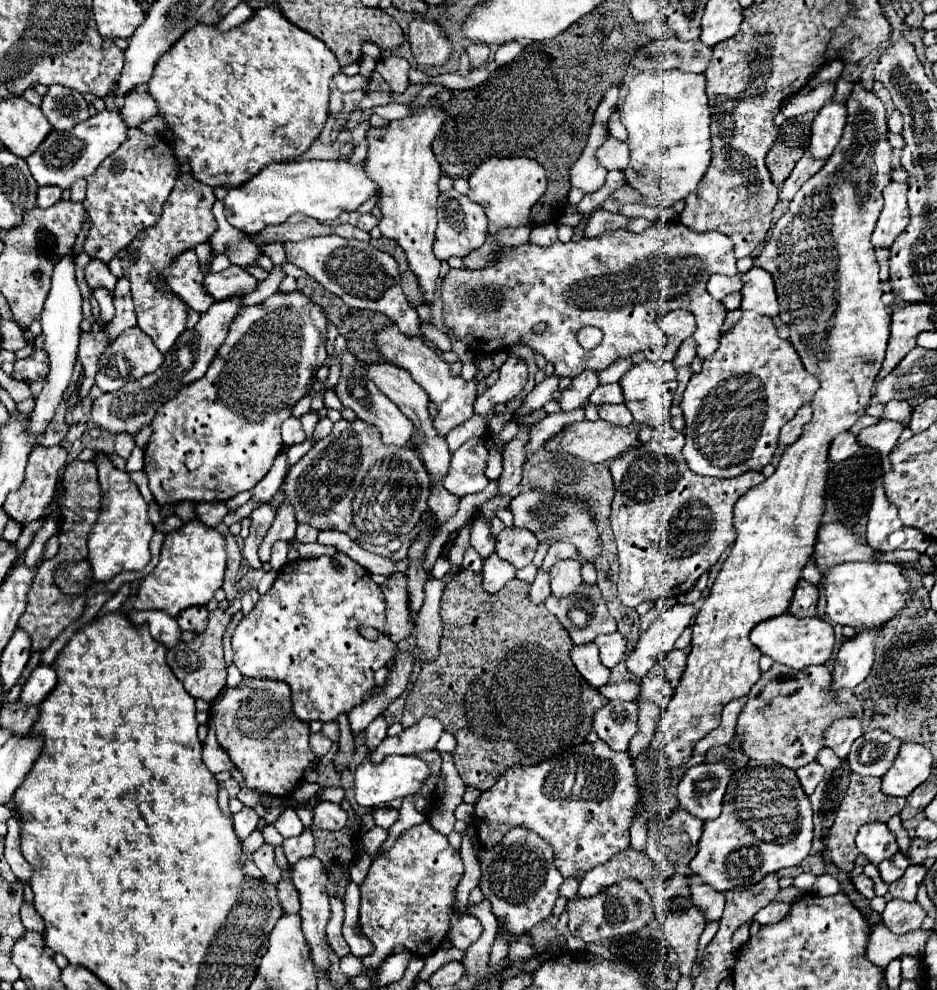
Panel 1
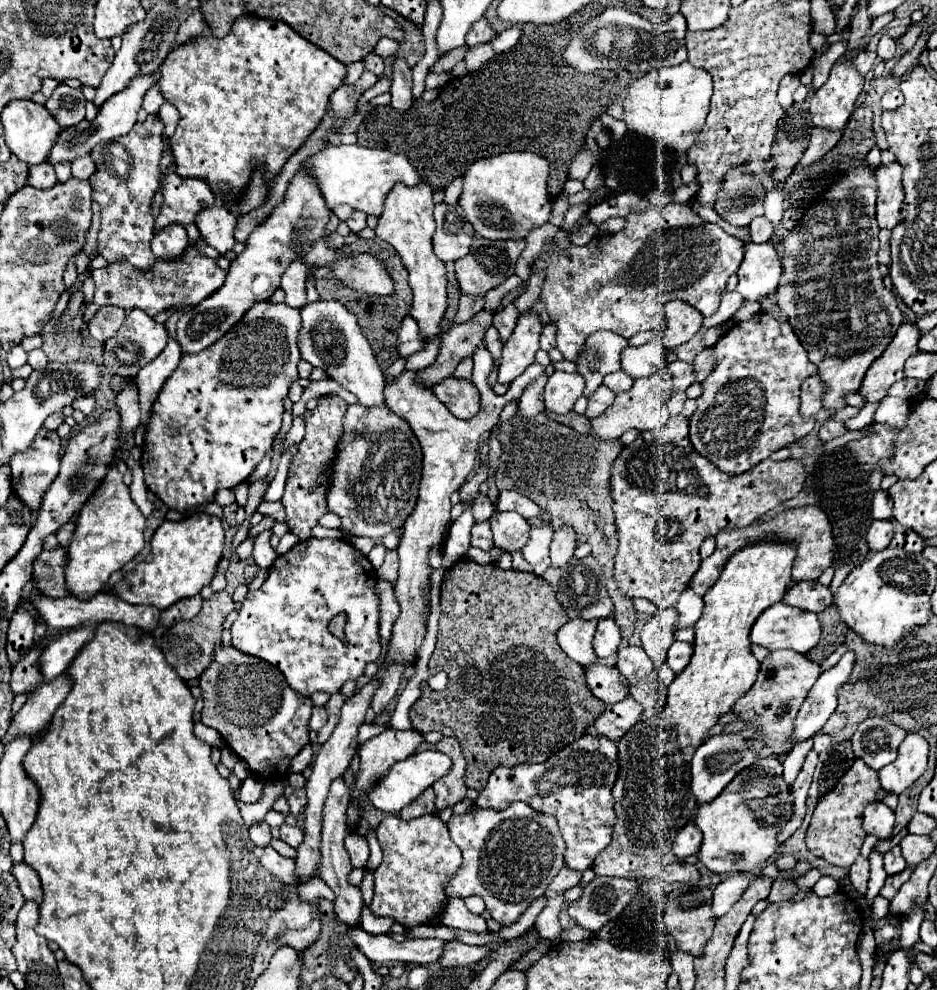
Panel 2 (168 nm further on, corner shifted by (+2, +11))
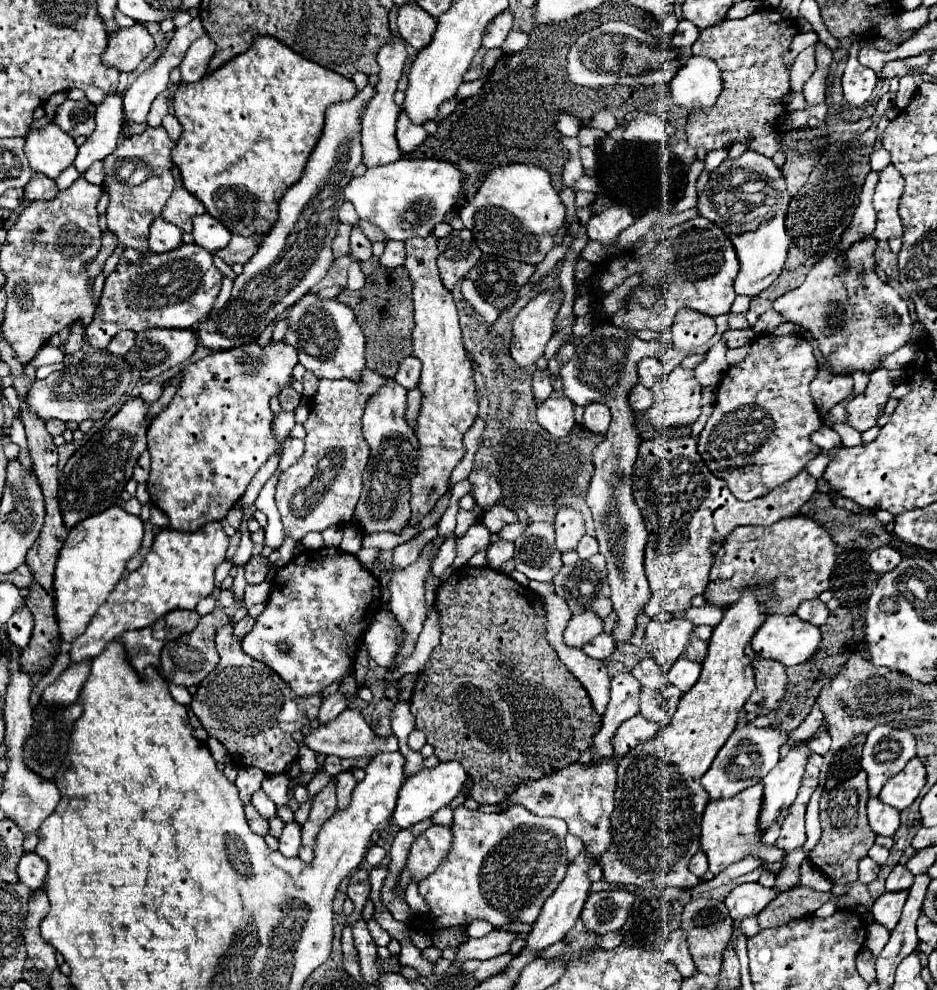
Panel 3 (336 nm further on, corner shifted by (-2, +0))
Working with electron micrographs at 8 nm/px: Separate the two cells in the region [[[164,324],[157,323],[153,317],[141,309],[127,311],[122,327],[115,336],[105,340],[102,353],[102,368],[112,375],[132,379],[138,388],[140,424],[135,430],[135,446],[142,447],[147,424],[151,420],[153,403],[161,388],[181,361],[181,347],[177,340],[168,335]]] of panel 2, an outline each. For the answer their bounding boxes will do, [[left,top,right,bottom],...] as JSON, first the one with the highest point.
[[102,309,169,380],[134,336,181,447]]

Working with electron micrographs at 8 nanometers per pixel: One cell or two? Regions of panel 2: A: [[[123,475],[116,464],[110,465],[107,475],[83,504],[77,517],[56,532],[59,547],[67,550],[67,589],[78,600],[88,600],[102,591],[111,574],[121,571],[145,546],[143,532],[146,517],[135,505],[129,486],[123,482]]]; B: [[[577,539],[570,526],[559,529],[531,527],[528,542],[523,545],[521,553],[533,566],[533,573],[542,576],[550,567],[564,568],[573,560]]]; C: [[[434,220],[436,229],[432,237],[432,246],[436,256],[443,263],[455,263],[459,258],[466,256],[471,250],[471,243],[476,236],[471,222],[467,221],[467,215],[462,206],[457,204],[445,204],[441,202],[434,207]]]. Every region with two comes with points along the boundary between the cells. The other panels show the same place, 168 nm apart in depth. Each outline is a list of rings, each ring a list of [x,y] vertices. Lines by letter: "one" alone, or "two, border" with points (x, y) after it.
A: two, border (77, 517), (73, 536), (66, 549)
B: two, border (554, 529), (549, 542), (550, 566)
C: one

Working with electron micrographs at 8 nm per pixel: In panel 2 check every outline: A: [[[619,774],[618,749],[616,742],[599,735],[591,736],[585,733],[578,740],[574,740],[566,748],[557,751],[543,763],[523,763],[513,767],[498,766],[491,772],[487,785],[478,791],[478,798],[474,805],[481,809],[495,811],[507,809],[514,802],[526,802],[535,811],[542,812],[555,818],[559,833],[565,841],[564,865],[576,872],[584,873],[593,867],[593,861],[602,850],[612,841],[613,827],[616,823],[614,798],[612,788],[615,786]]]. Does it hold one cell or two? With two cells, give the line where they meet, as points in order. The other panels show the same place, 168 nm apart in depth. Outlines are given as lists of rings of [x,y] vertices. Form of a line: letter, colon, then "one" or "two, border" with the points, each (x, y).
A: one

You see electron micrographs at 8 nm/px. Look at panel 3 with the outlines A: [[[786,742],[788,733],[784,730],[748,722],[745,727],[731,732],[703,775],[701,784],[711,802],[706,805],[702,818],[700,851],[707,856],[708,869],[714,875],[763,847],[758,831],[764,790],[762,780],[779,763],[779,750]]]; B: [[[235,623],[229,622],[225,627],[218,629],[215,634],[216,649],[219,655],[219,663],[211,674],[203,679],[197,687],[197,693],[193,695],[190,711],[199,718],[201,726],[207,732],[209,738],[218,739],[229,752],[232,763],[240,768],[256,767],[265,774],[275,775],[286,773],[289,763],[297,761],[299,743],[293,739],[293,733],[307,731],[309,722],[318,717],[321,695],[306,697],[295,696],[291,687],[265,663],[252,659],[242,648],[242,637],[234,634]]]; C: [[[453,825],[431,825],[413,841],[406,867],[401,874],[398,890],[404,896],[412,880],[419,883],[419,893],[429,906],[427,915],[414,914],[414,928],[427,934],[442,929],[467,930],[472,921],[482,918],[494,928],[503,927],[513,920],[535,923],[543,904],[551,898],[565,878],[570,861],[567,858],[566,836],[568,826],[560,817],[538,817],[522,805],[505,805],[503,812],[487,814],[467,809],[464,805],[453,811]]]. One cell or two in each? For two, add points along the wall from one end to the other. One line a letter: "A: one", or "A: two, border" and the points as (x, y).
A: two, border (761, 782), (741, 790), (732, 797), (711, 801)
B: one
C: two, border (450, 827), (452, 837), (448, 851), (425, 878), (420, 878), (417, 881)

